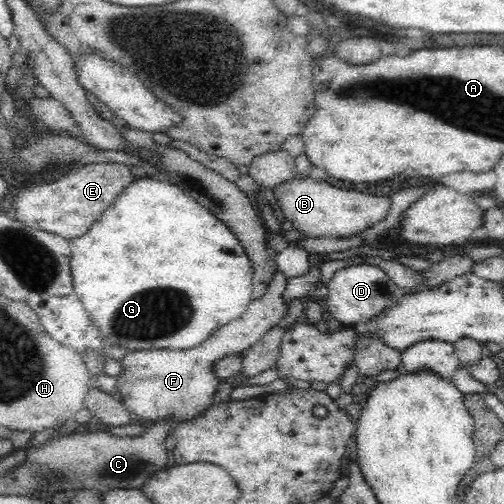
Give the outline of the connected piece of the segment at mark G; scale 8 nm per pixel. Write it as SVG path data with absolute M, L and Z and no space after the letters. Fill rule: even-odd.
M159 177L132 181L90 230L71 244L74 291L107 343L130 351L188 350L203 344L222 326L244 314L252 300L253 266L234 231L210 210L198 206L176 184Z

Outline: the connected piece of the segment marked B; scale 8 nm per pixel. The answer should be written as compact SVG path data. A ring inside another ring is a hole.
M298 175L276 188L267 196L281 221L292 222L294 230L310 238L354 238L364 230L386 220L392 208L388 196L372 196L356 190L342 190L328 182L316 180L312 175Z

